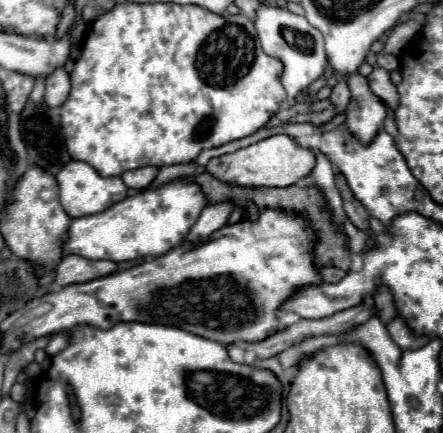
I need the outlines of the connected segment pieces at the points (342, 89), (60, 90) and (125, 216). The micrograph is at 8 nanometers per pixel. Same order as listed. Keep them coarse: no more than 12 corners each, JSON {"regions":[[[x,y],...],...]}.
{"regions":[[[344,80],[334,86],[330,100],[338,112],[350,104],[350,88]],[[56,68],[46,78],[44,102],[64,104],[70,92],[68,72]],[[172,180],[74,218],[62,254],[162,256],[206,204]]]}

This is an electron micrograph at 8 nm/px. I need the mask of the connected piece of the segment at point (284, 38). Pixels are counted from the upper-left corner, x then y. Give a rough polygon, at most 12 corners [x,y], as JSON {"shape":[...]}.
{"shape":[[260,4],[262,50],[284,64],[288,100],[324,74],[324,38],[304,16]]}

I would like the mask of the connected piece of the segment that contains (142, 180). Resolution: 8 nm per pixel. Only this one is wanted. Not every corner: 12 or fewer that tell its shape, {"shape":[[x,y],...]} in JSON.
{"shape":[[154,166],[128,170],[122,180],[128,188],[142,190],[156,178]]}

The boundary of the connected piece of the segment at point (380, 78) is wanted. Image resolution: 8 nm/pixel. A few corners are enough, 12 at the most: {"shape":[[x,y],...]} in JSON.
{"shape":[[374,68],[368,76],[372,94],[390,108],[398,106],[396,86],[388,70]]}

